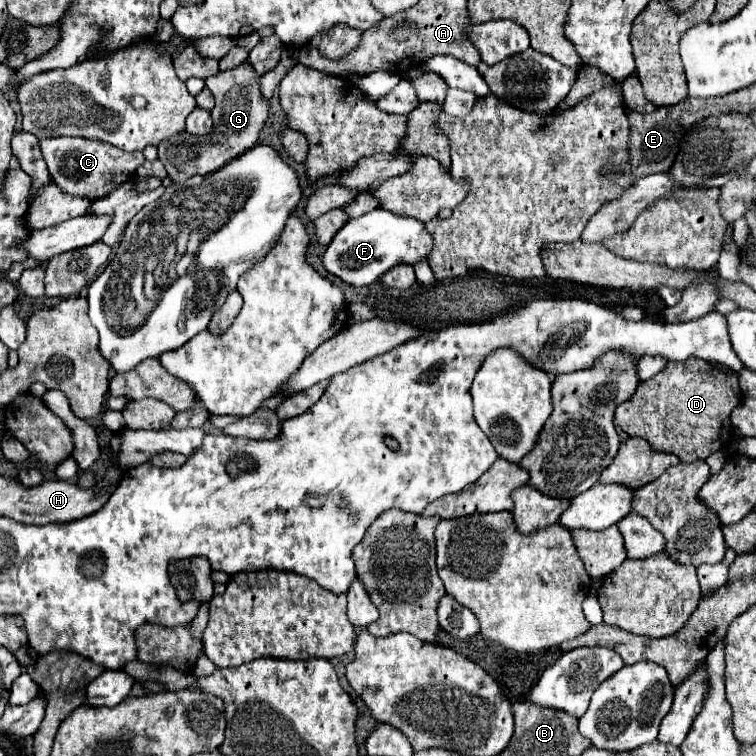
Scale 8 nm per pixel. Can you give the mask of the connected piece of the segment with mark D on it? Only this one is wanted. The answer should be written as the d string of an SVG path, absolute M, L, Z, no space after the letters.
M698 358L668 362L666 370L638 384L636 394L616 408L616 424L632 438L644 438L656 452L678 454L680 462L706 460L730 442L730 412L740 404L738 372L722 370Z

